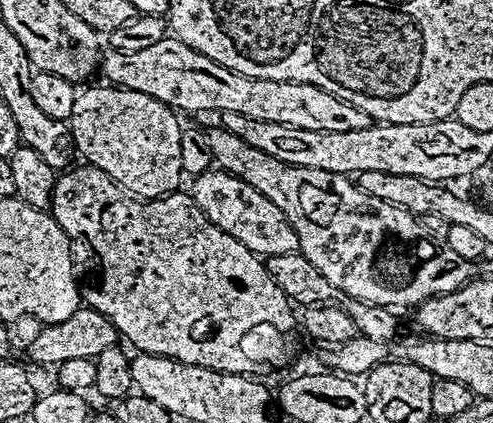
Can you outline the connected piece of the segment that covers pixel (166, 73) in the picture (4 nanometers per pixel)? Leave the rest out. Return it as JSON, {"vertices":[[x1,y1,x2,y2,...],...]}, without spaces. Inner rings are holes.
{"vertices":[[174,37,163,38,137,52,108,50,101,59,101,75,107,78,104,80,108,84,145,93,179,113,228,111,257,121,273,121,277,125,293,125,297,129,325,129,329,133,349,133,349,129,365,129,373,123,364,111,357,109,357,105,349,105,349,101,312,83,245,77]]}

